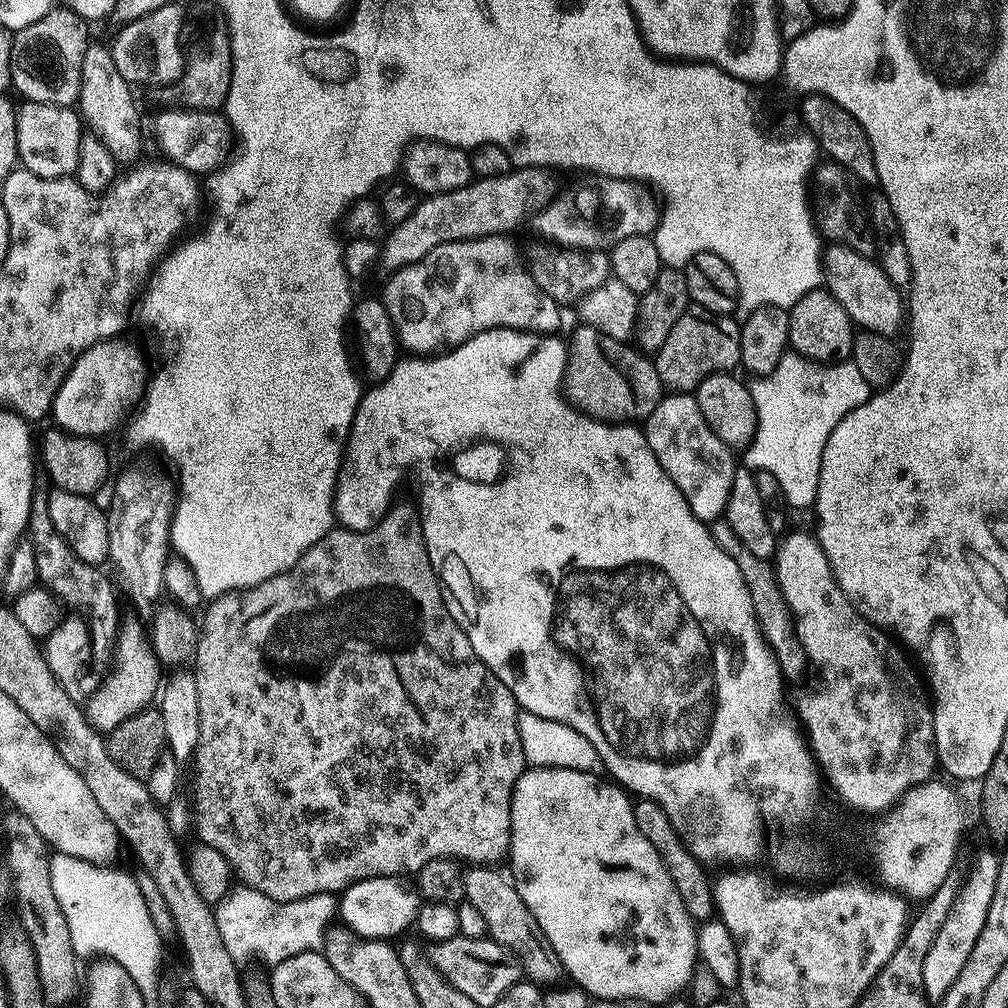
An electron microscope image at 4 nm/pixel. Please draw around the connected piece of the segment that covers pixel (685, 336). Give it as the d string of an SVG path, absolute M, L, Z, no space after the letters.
M692 306L682 314L682 318L678 318L678 322L674 322L666 342L662 342L659 352L655 353L654 356L660 381L664 383L665 389L669 393L695 393L702 381L708 376L712 376L716 372L732 372L740 364L740 324L737 321L732 321L732 319L731 315L720 316L717 312Z

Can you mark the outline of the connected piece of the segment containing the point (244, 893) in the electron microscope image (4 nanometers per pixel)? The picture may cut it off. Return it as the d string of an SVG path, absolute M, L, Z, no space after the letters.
M236 886L218 905L218 934L222 934L222 942L236 961L242 962L248 956L262 956L275 966L296 954L323 949L330 924L328 919L332 915L335 917L337 912L338 900L332 894L278 902L253 888Z

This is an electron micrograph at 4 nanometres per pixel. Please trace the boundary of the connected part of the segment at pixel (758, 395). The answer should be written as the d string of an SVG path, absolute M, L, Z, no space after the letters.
M789 350L785 352L784 357L778 362L778 366L774 366L774 370L767 374L760 374L755 377L756 381L751 381L750 387L752 397L754 398L754 406L756 407L756 433L751 444L748 445L743 453L743 463L753 470L770 470L770 474L774 474L774 478L778 478L780 489L784 495L784 503L789 509L792 508L808 508L811 509L816 502L818 494L818 474L822 466L822 450L826 446L826 438L830 438L830 434L834 430L834 426L838 426L838 422L842 422L842 418L846 418L846 414L850 414L850 410L854 410L858 406L862 406L868 401L870 395L870 387L866 380L862 378L862 373L852 362L837 362L834 364L821 364L819 360L811 360L807 356L801 355L799 352Z

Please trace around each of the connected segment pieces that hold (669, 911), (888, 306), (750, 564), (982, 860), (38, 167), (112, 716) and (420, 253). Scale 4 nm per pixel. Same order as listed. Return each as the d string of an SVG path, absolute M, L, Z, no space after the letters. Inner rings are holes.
M529 767L520 775L512 791L512 847L510 849L512 872L510 871L510 879L516 885L518 894L522 894L522 902L526 902L530 914L538 918L538 926L542 934L546 934L550 946L554 946L554 954L558 954L565 973L570 980L572 976L571 983L575 987L583 988L589 997L597 1001L639 1000L645 1005L661 1004L664 1006L669 1001L677 999L689 987L692 974L698 965L696 951L698 928L686 910L686 906L682 906L682 898L674 886L674 878L670 878L658 850L654 850L654 846L646 842L642 830L638 830L638 822L634 822L633 801L629 793L611 779L599 780L598 777L596 772L533 767Z
M829 243L822 252L822 276L826 281L827 291L832 293L842 310L846 310L853 325L865 332L887 337L899 330L900 319L905 319L906 316L906 304L902 296L900 300L901 289L892 284L872 256L863 256L847 244Z
M721 518L711 521L710 527L712 537L716 539L718 546L722 546L722 550L726 550L726 554L730 554L730 558L734 558L734 562L738 562L738 570L742 570L746 590L750 590L750 602L756 611L756 620L760 623L760 630L763 632L765 640L771 645L776 660L780 663L783 675L788 678L798 675L804 668L806 649L796 634L794 615L787 601L784 600L784 594L776 581L775 567L769 561L750 554L750 550L746 550L746 546L742 546L742 542L738 542L738 538L734 534L734 530L730 530L727 520Z
M980 856L972 864L968 876L963 877L960 889L954 898L954 904L950 906L950 912L946 914L946 922L942 922L942 930L938 930L938 938L934 938L934 946L930 946L930 954L926 954L926 963L922 965L922 982L924 992L930 998L939 998L954 986L954 980L962 971L962 966L966 963L966 958L970 955L970 950L974 947L974 942L978 941L978 934L982 933L987 920L987 911L990 910L991 898L994 895L995 882L998 881L999 859L993 856Z
M24 100L16 109L16 118L19 163L42 178L71 177L78 167L80 154L82 117L79 111L72 106Z
M136 618L121 619L118 626L118 644L114 646L114 664L101 679L91 698L85 703L85 716L97 732L107 734L135 713L151 705L159 693L164 673L151 641L148 641L148 628Z
M547 167L517 168L501 176L481 176L453 192L428 194L417 203L410 218L399 221L392 233L383 237L378 252L379 267L391 274L407 264L417 264L434 246L459 240L477 240L483 236L503 236L524 219L535 217L558 195L556 180ZM388 236L388 237L387 237Z

